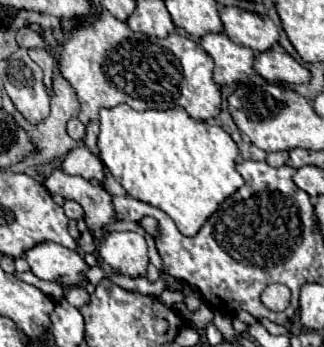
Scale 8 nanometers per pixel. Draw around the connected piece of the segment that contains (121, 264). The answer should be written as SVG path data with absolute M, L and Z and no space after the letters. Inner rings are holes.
M108 232L98 246L98 254L118 274L146 276L148 246L144 236L136 232Z

